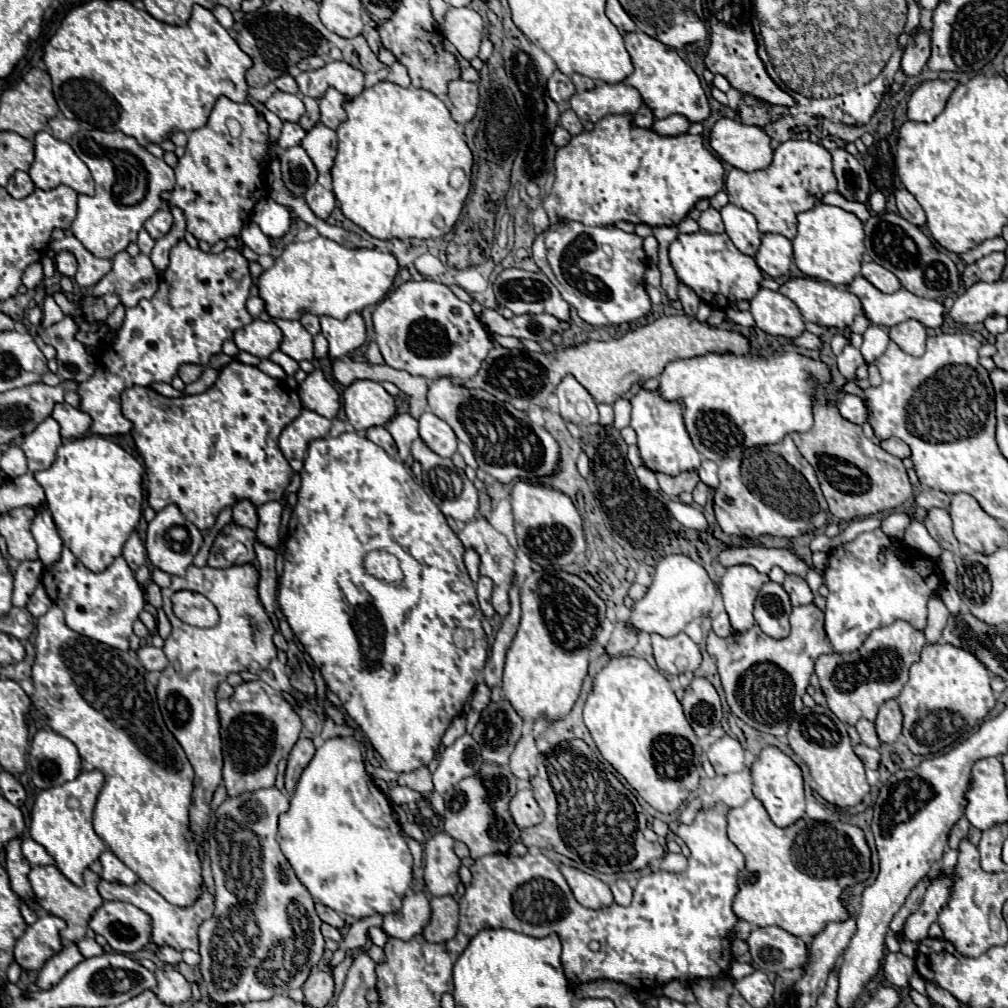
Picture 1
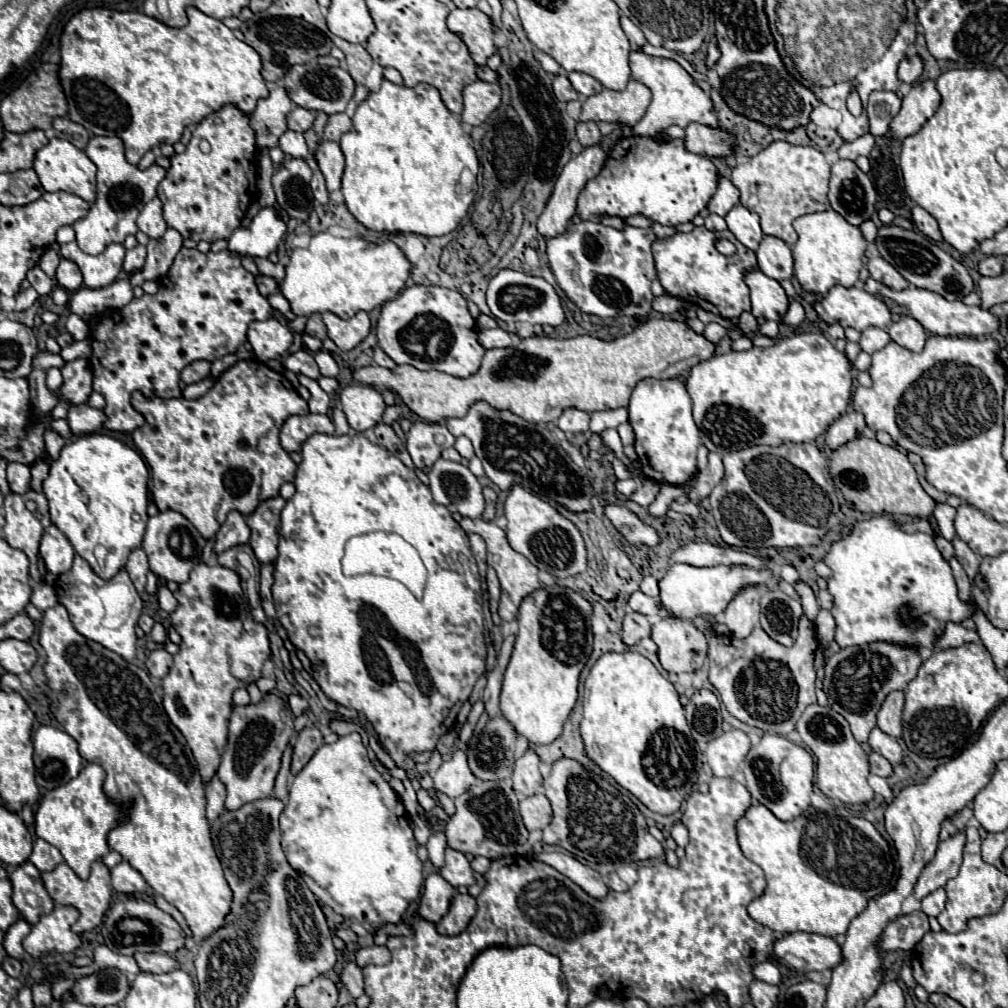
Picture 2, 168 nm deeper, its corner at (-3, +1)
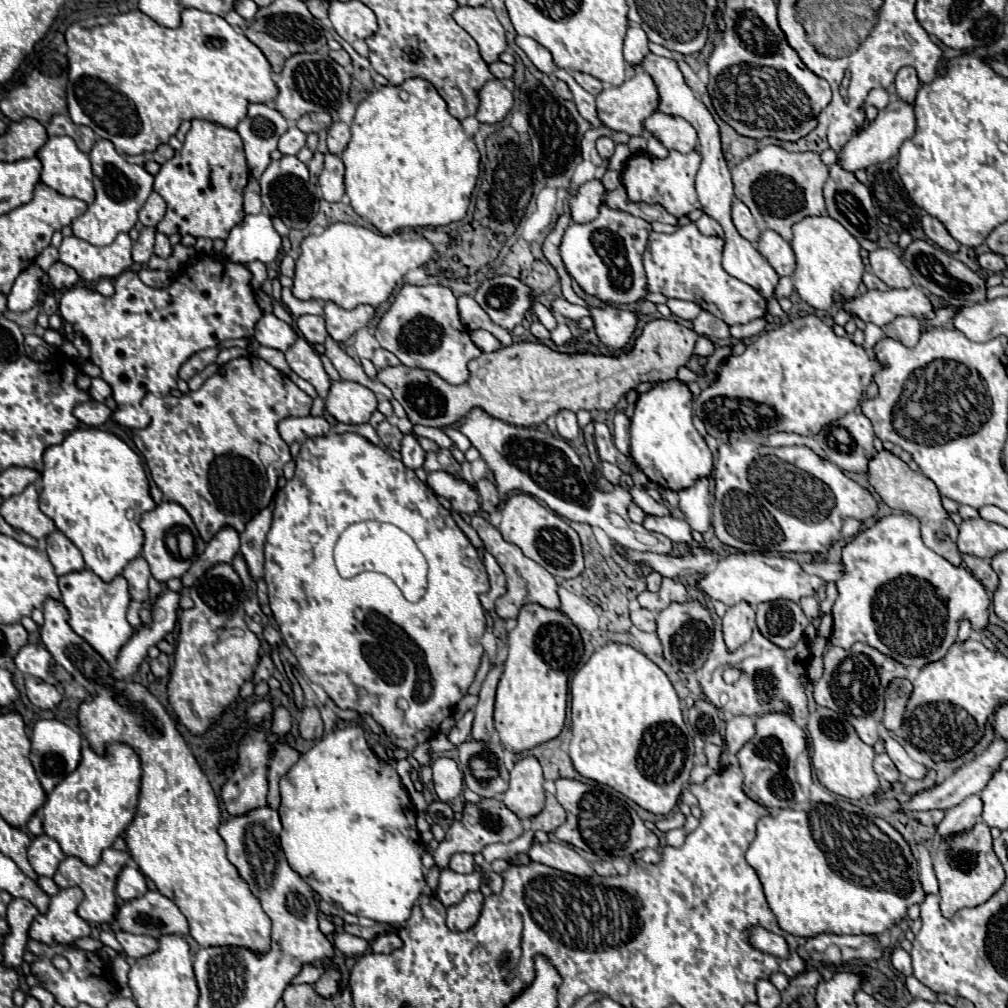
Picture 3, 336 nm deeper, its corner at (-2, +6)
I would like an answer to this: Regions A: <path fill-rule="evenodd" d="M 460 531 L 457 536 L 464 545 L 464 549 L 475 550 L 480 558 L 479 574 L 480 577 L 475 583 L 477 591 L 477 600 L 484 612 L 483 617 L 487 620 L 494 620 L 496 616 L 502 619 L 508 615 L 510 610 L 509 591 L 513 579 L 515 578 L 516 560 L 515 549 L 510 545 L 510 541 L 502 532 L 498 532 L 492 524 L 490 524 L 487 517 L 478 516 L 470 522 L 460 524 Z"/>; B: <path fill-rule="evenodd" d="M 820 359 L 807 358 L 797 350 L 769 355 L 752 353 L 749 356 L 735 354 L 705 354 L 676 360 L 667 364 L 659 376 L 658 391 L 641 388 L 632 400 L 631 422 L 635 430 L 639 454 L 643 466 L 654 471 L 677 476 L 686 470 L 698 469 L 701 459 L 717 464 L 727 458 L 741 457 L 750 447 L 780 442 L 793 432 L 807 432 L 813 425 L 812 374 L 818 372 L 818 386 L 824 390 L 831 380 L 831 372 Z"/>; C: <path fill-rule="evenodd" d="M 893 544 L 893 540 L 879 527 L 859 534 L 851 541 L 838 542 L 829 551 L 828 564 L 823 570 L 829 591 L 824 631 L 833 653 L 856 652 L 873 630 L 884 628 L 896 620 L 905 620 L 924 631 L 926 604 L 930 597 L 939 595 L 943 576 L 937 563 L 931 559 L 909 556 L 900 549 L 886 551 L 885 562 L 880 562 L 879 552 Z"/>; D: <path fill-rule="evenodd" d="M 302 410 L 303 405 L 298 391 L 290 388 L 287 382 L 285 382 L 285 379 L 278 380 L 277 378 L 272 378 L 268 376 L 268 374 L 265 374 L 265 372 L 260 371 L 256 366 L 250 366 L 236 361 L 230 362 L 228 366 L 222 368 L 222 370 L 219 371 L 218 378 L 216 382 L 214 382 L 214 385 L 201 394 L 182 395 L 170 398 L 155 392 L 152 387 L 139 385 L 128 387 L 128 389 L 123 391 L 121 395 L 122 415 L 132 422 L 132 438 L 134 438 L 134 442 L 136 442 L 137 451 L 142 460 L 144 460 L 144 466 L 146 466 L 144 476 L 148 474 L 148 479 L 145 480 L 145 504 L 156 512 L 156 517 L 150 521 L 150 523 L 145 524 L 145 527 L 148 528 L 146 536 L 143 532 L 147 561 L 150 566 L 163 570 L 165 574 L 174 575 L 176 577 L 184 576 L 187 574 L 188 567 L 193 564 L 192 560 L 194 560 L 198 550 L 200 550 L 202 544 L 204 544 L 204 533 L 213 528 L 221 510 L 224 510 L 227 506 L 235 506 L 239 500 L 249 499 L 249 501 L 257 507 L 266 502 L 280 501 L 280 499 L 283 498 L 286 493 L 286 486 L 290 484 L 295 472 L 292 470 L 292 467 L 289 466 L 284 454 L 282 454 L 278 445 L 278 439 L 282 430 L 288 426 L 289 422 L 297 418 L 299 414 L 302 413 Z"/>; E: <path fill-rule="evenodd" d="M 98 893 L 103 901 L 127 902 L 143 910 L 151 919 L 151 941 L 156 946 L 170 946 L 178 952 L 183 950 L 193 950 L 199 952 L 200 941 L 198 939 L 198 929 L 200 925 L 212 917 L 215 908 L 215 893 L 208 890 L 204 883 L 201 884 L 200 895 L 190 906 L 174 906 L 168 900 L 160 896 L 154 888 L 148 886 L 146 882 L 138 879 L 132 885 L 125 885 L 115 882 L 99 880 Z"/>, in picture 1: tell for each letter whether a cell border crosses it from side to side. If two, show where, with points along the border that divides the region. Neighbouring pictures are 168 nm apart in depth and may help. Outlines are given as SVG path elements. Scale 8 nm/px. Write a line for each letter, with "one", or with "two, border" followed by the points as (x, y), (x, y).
A: two, border (480, 575), (485, 575), (492, 582), (490, 603), (496, 615)
B: two, border (658, 390), (664, 399), (677, 401), (682, 406), (685, 430), (692, 445), (702, 457)
C: one
D: two, border (156, 513), (170, 502), (174, 503), (188, 519), (204, 532)
E: one

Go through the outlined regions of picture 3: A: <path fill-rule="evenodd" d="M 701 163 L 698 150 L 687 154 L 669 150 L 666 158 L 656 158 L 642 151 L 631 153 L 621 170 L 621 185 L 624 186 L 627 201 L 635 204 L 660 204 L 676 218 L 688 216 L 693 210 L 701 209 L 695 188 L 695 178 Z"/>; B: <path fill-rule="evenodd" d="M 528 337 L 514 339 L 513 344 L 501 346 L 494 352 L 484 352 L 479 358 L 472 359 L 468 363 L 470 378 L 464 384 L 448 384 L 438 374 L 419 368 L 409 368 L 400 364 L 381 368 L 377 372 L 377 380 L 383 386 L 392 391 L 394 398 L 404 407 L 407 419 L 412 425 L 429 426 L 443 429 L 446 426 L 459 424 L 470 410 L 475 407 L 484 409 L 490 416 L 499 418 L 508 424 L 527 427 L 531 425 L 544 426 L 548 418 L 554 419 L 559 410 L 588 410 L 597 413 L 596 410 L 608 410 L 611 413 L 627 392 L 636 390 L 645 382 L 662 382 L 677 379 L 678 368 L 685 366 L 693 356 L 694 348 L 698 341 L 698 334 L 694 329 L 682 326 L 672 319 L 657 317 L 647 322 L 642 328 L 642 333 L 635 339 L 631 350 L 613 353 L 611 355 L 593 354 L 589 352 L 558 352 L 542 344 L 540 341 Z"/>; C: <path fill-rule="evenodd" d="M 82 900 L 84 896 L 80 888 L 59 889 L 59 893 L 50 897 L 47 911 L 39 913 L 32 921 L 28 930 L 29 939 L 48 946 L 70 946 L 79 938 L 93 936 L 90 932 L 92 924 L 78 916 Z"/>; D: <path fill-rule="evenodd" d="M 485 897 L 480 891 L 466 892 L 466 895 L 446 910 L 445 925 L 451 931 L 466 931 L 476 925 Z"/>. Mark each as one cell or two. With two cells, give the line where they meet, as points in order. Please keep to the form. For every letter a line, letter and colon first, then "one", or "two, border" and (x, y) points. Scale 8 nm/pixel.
A: one
B: one
C: one
D: one

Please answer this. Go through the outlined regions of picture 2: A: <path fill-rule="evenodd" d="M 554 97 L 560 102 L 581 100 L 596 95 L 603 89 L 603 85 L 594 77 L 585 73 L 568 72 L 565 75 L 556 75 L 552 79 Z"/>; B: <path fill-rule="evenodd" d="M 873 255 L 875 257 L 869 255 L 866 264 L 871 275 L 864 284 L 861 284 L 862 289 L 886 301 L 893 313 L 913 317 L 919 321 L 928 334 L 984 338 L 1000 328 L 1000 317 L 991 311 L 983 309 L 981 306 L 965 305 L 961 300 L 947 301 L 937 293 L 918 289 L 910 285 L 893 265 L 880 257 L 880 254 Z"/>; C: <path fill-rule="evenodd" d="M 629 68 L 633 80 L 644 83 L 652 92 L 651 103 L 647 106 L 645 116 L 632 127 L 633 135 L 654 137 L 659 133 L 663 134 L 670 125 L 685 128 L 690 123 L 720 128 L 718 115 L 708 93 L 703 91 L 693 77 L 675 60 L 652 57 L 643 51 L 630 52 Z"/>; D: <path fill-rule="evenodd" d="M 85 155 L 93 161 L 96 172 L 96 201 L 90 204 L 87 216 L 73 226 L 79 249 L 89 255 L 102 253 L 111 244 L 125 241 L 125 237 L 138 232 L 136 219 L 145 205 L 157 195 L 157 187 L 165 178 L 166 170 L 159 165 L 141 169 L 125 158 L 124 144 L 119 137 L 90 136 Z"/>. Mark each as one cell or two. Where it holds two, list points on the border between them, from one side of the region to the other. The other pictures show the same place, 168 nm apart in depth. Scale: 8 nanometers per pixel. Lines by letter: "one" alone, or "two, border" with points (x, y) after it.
A: two, border (566, 76), (574, 88), (581, 98)
B: two, border (870, 277), (895, 290), (901, 290), (909, 283)
C: one
D: one

